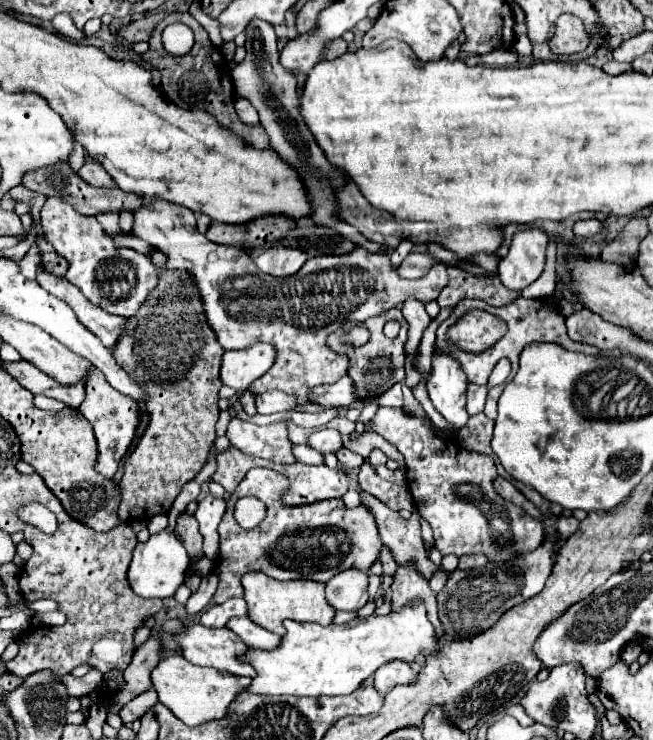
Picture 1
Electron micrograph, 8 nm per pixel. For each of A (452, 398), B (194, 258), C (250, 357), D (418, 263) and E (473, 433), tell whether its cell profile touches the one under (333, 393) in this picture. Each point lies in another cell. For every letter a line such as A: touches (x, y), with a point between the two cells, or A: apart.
A: apart
B: touches (322, 383)
C: apart
D: apart
E: apart

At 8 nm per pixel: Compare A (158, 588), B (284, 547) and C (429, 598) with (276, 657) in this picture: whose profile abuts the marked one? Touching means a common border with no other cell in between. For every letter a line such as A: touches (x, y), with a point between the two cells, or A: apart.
A: apart
B: apart
C: touches (426, 613)

